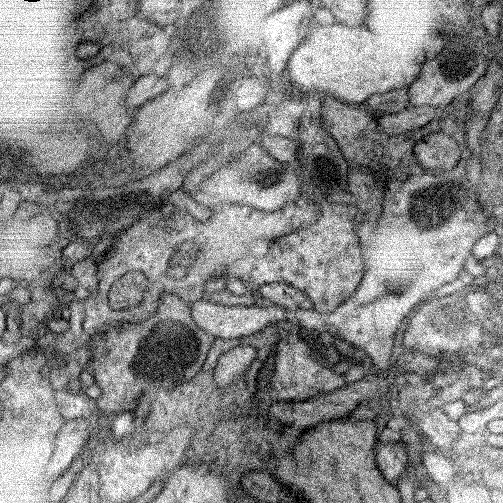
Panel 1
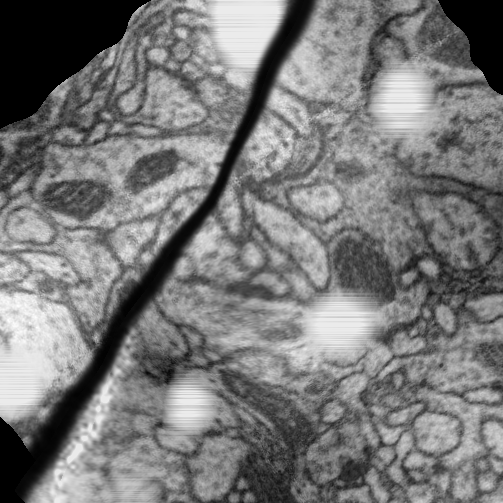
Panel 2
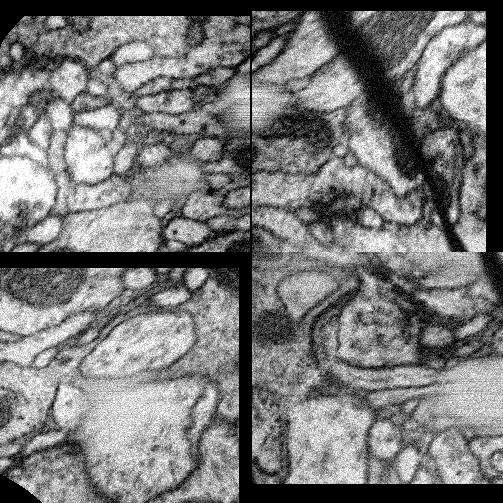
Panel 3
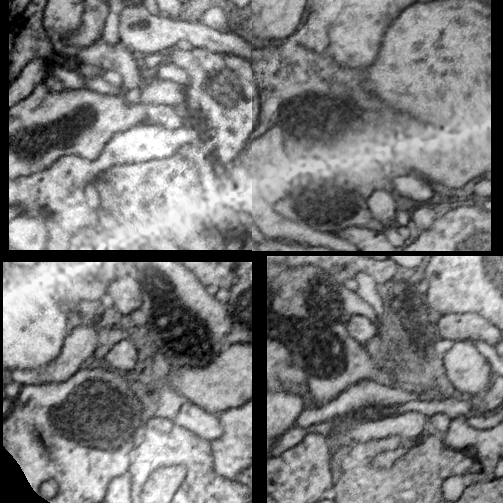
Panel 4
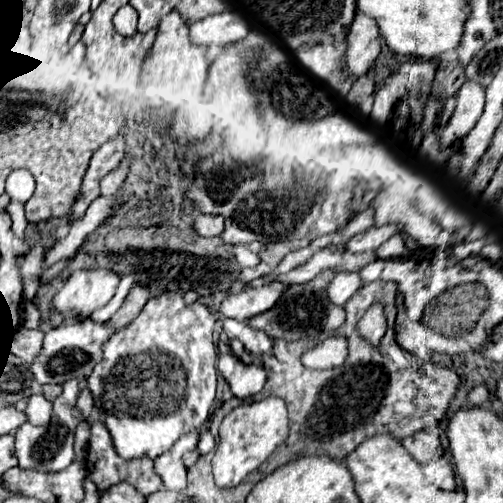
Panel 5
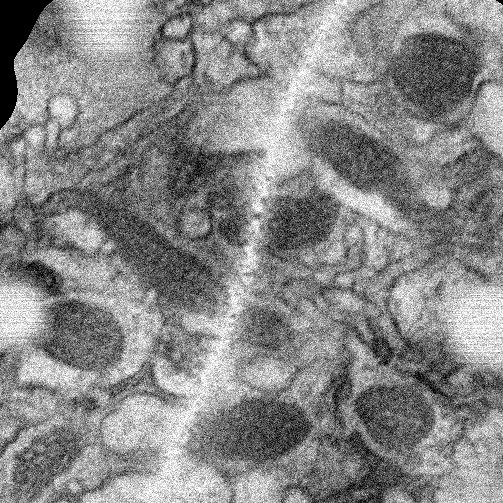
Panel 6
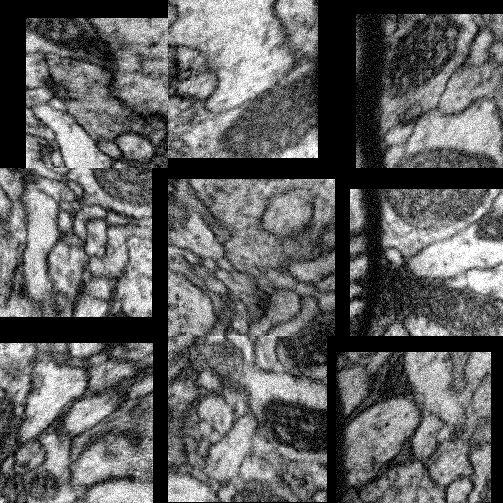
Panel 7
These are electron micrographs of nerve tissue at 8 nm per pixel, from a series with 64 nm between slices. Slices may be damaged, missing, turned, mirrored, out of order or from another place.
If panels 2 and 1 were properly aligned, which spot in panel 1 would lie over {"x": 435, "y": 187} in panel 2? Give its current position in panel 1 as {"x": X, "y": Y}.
{"x": 159, "y": 478}

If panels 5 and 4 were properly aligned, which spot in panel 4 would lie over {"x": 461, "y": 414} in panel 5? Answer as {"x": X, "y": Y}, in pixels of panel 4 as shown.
{"x": 269, "y": 26}

